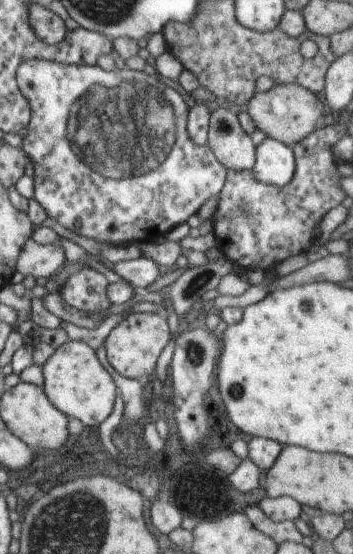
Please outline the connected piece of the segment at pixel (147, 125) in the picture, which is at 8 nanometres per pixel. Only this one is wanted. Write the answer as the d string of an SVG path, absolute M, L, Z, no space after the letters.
M29 58L21 63L21 67L17 69L17 85L19 85L23 95L29 99L31 109L33 109L33 118L29 126L26 127L28 128L27 135L22 138L20 146L34 167L32 175L34 181L33 198L43 207L47 217L57 221L61 227L109 245L155 243L159 236L166 236L173 228L185 223L191 215L197 214L207 199L211 199L211 197L219 199L226 182L227 169L219 163L208 145L200 146L191 141L188 134L189 108L179 92L161 82L158 73L146 74L143 71L131 70L129 67L108 72L97 65L65 65L55 60Z

